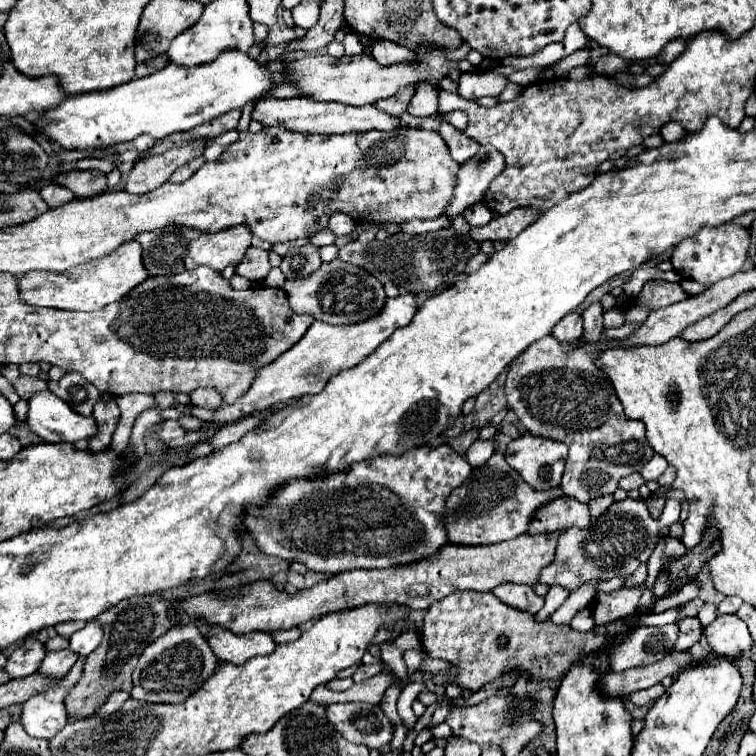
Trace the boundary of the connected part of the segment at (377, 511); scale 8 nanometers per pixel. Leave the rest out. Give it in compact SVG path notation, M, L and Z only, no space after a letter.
M449 445L417 447L401 457L381 455L373 461L355 463L347 473L325 475L319 479L293 479L275 493L275 499L271 499L267 507L251 509L245 523L263 553L287 561L301 561L309 571L337 575L361 567L379 569L409 565L437 553L445 545L445 531L441 523L445 499L469 477L469 473L471 467L465 457L457 455Z

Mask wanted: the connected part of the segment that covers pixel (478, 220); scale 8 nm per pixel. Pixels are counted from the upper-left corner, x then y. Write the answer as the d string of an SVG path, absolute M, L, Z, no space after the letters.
M479 201L479 203L473 203L471 207L467 207L467 211L463 211L463 217L467 219L469 225L479 227L479 225L485 225L491 221L491 211L489 211L489 207L483 207L483 201Z

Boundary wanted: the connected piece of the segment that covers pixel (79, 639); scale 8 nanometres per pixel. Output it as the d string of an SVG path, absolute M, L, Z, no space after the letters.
M91 621L83 629L79 629L77 633L73 633L69 641L71 641L71 649L77 655L89 655L93 649L99 647L101 639L103 639L103 629L99 627L99 623Z

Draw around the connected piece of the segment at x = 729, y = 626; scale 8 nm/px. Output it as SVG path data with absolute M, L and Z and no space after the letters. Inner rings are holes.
M717 615L717 619L705 627L705 637L717 655L737 655L751 647L753 639L747 625L737 615Z

